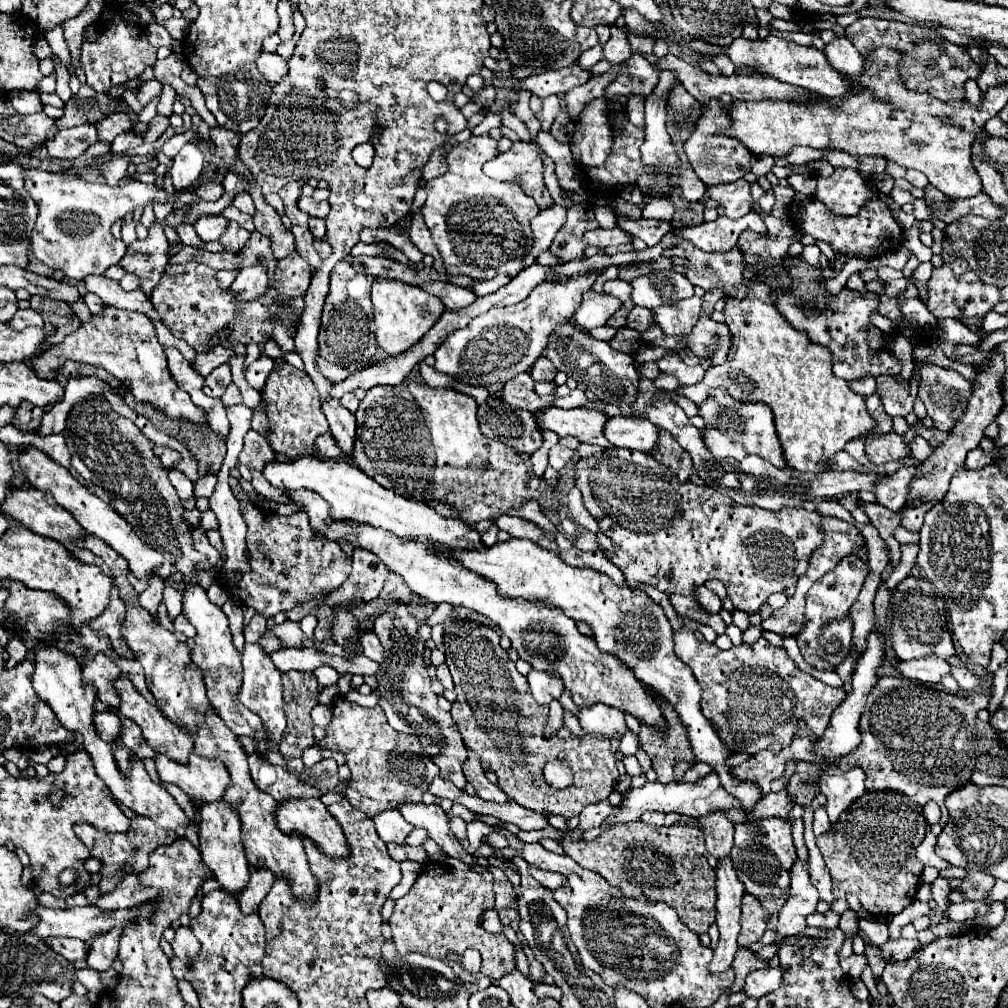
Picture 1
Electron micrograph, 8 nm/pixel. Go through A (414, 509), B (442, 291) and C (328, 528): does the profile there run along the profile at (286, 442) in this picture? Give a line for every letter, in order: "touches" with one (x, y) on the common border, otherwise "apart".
A: touches (303, 455)
B: apart
C: apart

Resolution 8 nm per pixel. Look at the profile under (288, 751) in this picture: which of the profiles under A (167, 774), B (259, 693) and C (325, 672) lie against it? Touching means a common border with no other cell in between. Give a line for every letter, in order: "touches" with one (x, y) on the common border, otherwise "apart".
A: apart
B: touches (283, 709)
C: touches (316, 679)

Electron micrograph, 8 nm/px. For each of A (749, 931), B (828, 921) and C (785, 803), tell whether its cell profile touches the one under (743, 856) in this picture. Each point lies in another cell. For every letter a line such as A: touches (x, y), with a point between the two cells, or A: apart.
A: touches (758, 901)
B: apart
C: touches (770, 817)

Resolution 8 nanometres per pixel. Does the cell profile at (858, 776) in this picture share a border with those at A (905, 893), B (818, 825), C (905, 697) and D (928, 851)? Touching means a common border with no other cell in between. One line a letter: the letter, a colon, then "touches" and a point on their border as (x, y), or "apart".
A: touches (848, 808)
B: touches (828, 815)
C: touches (853, 767)
D: apart

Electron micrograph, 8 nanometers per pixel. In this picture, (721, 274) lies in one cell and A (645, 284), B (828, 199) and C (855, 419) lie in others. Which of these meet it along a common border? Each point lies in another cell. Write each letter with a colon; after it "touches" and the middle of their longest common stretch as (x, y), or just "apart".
A: touches (688, 279)
B: apart
C: touches (739, 297)

